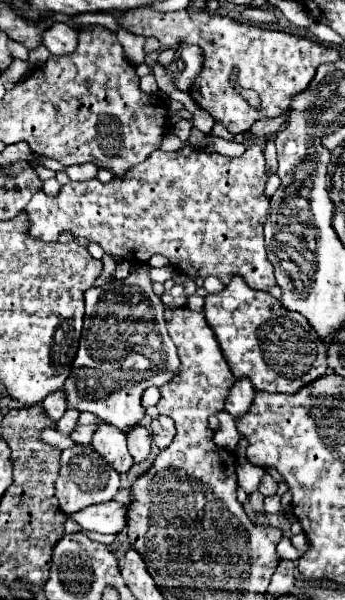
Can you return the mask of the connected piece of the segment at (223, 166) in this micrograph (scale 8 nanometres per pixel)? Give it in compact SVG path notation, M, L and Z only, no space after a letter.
M260 145L246 147L242 157L224 157L218 153L192 151L188 157L180 153L154 151L146 161L138 163L124 177L116 177L102 185L98 179L84 183L66 183L56 197L48 197L38 191L26 205L28 233L46 243L58 241L58 237L68 231L76 237L84 237L98 243L104 253L122 257L130 263L148 263L156 253L168 257L174 269L180 267L188 277L208 277L216 275L224 285L230 283L234 275L242 277L252 289L268 289L276 285L274 267L266 257L262 227L270 209L270 199L264 197L264 185L268 177L264 171L264 155Z

